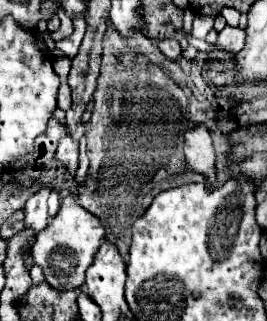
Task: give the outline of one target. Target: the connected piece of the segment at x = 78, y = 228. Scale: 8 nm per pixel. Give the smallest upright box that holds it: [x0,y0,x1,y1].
[32,197,104,291]

